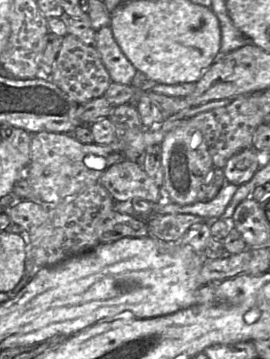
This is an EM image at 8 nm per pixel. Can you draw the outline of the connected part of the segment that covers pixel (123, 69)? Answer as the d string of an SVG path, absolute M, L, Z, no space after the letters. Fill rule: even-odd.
M110 25L97 31L95 47L110 75L111 81L130 85L137 70L114 39Z

